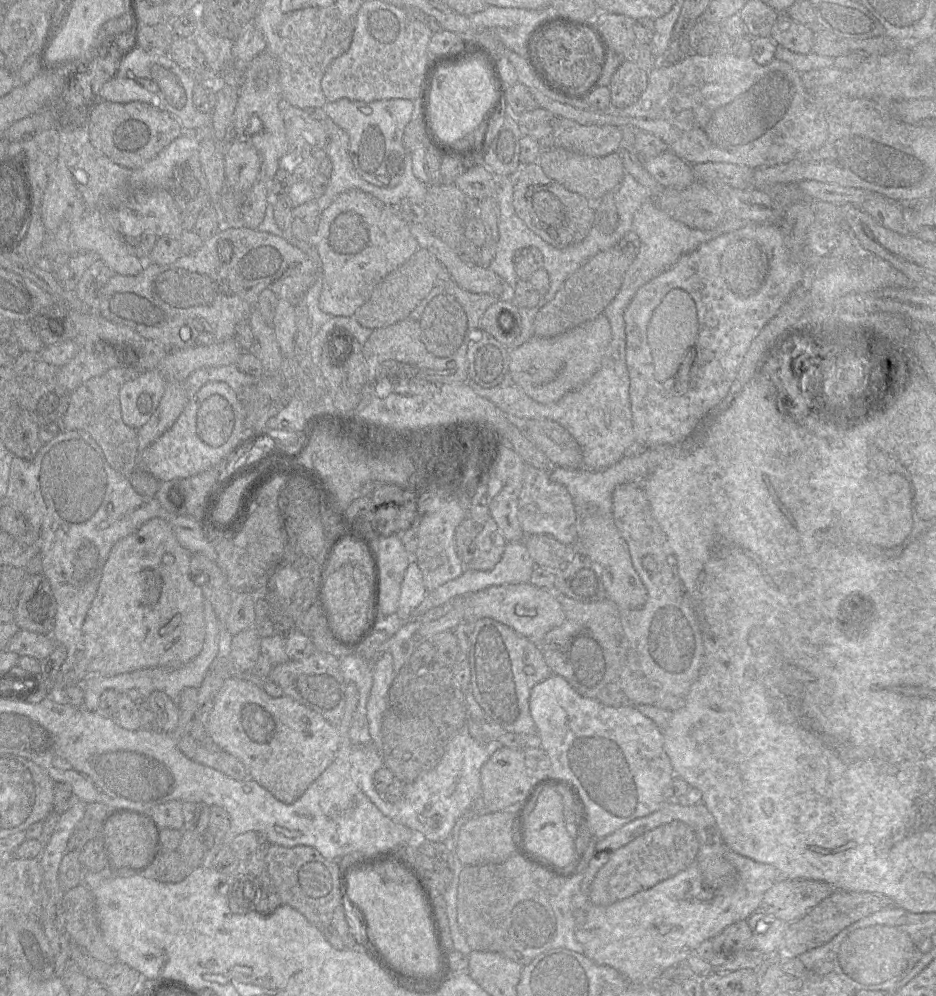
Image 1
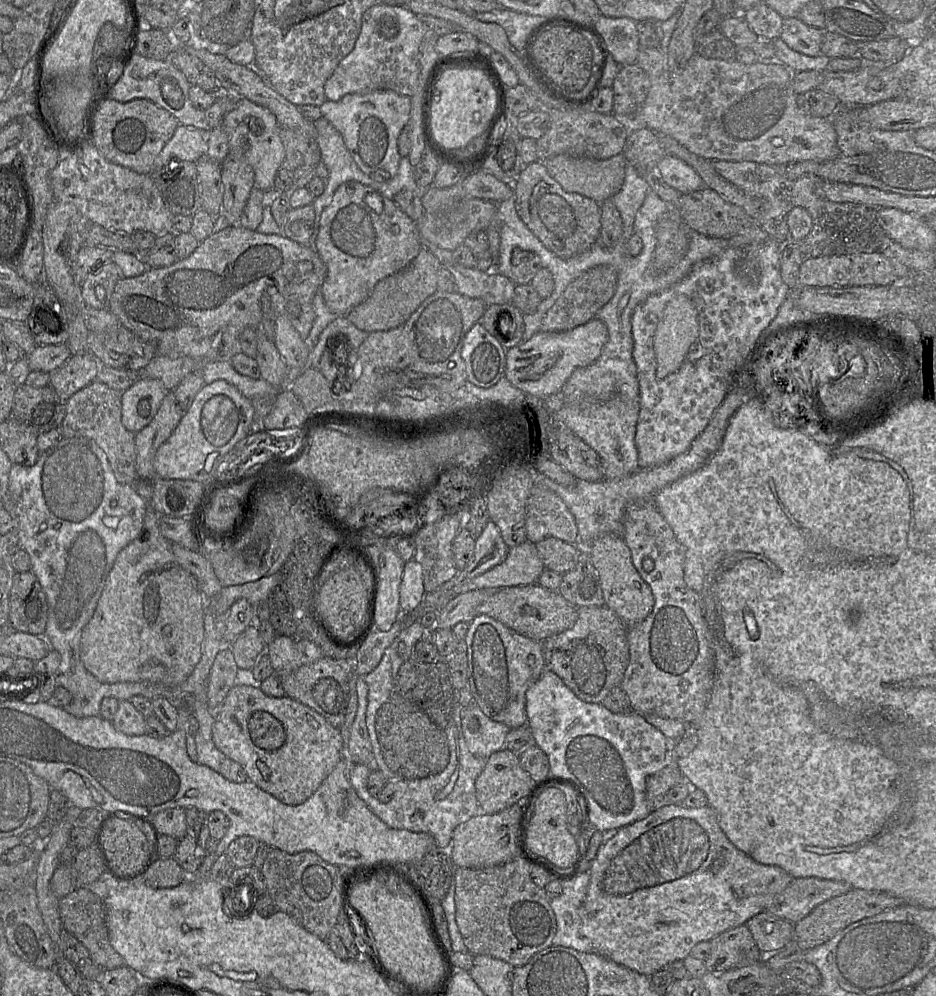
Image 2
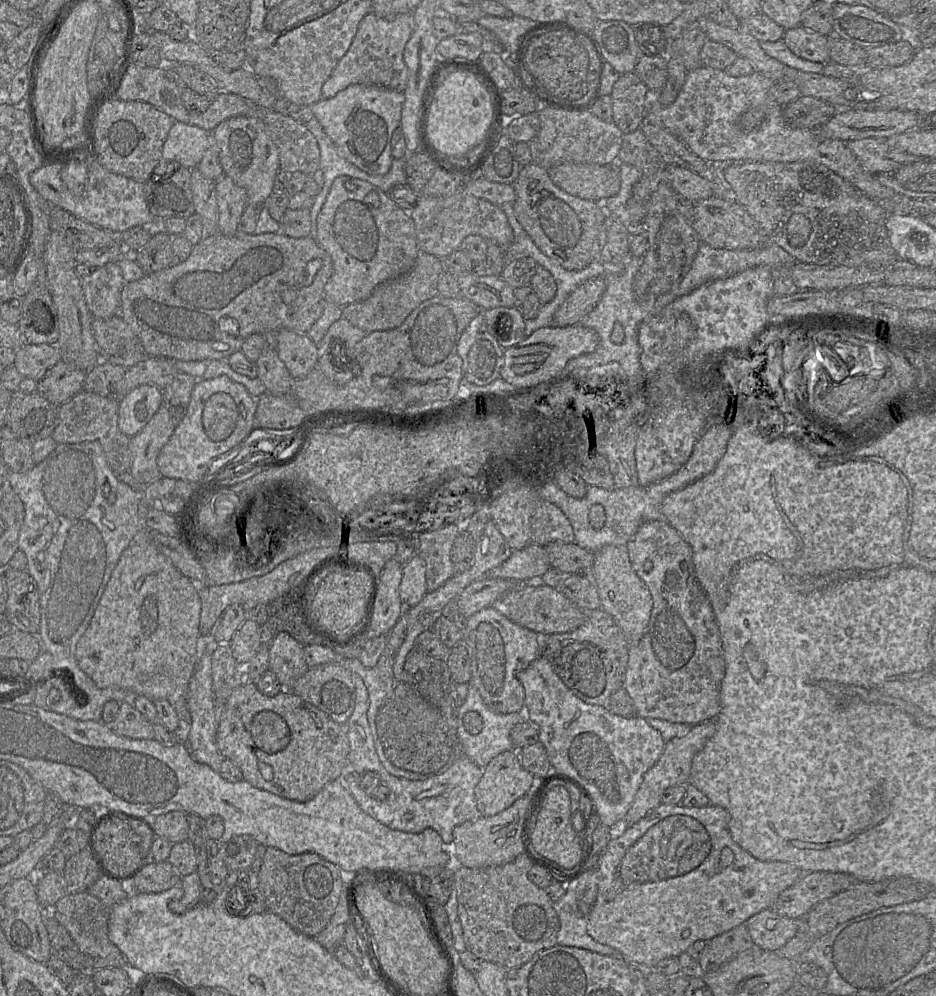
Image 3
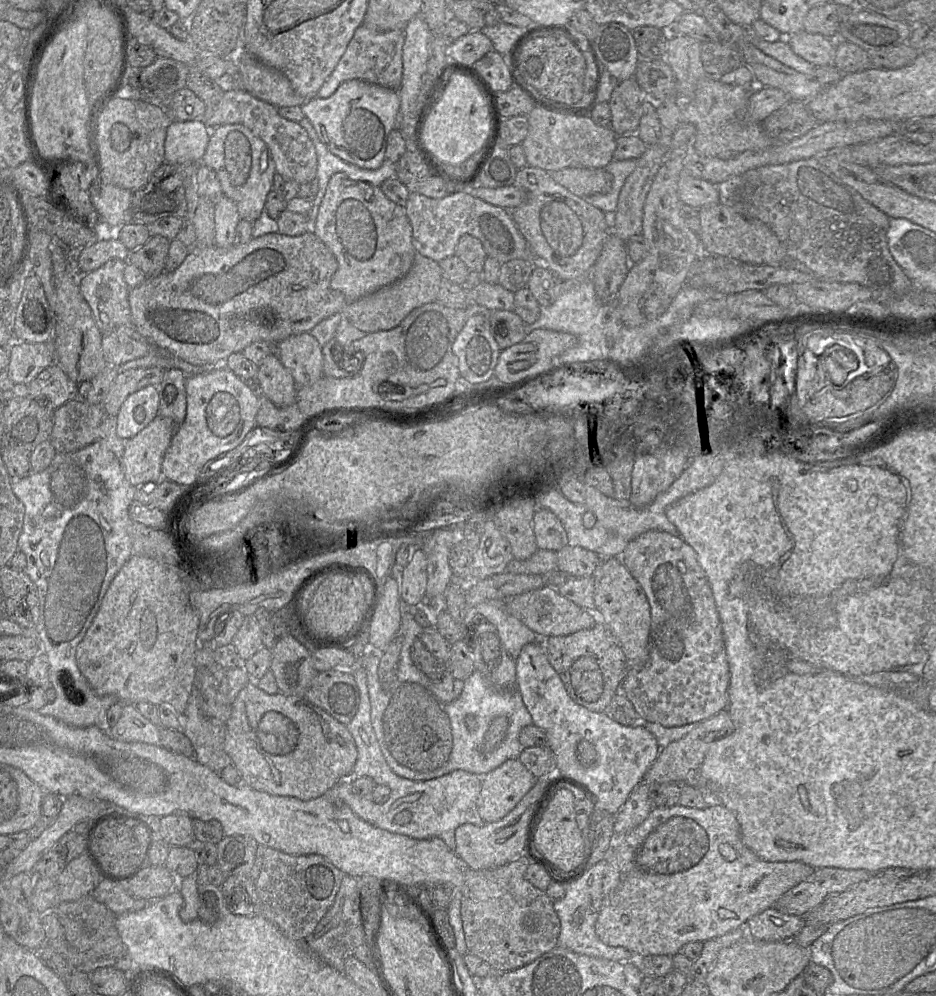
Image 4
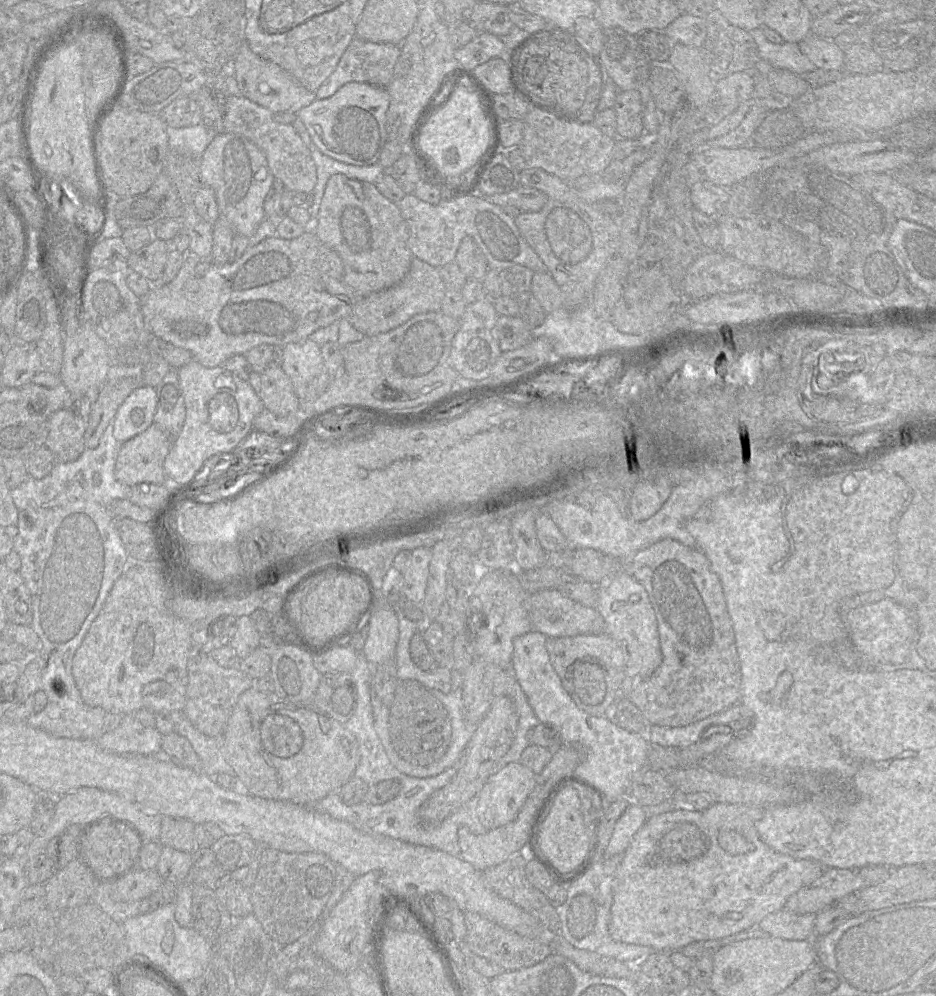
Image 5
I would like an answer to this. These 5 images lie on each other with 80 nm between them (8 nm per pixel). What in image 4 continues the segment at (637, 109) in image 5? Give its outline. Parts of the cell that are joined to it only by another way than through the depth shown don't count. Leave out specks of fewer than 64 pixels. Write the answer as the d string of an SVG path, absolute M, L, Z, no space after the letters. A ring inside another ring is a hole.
M634 76L619 82L615 87L609 105L611 128L617 136L637 133L645 99L646 95Z

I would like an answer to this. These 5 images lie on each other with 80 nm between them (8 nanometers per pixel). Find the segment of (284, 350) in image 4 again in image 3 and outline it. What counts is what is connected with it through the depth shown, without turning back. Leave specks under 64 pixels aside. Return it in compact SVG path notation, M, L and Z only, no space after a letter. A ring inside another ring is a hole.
M281 329L277 332L277 353L293 379L305 378L317 368L320 347L306 333Z

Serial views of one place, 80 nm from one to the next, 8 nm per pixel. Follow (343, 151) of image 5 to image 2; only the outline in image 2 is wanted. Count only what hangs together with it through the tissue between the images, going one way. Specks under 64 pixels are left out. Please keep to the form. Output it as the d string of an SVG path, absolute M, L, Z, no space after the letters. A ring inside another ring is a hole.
M375 90L347 94L337 102L326 100L319 108L322 117L342 135L359 169L374 181L387 183L398 172L401 156L397 140L410 117L410 98L392 90Z

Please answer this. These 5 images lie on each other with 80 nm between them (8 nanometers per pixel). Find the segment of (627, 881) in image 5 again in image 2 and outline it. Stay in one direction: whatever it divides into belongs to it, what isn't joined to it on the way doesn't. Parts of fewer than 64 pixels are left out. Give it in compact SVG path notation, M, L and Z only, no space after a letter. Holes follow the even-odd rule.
M664 803L647 817L617 831L607 831L605 835L606 839L599 847L589 870L590 882L586 897L580 907L580 932L591 941L594 952L648 977L659 970L665 969L671 962L684 960L690 955L692 948L697 943L711 941L724 931L746 924L751 917L764 911L773 897L793 880L793 877L782 868L759 864L749 855L736 848L721 829L718 814L708 804L703 807L690 808L682 804Z

